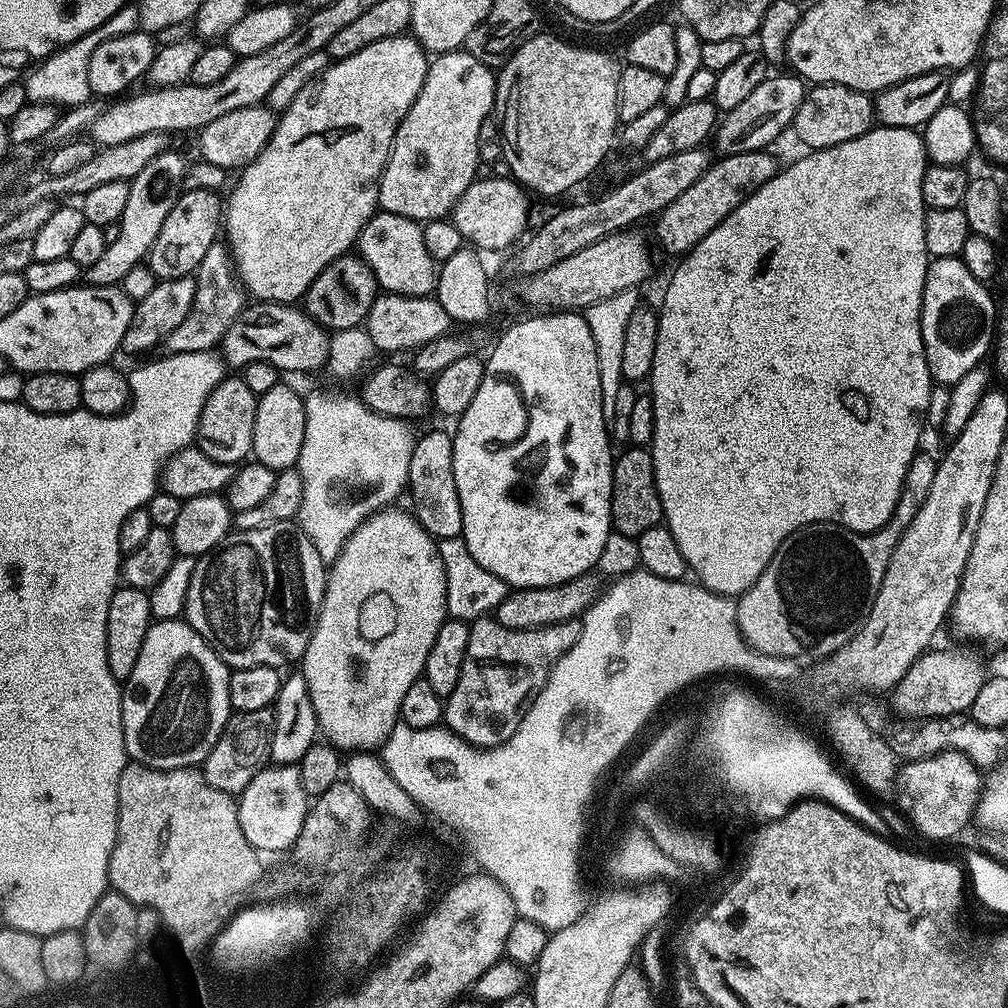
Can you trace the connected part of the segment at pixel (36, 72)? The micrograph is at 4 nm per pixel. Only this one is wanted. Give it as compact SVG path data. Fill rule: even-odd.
M130 2L122 6L118 14L110 14L110 18L106 18L102 26L90 30L90 34L70 42L64 48L59 48L51 56L45 56L27 73L28 80L23 81L29 101L34 104L55 104L57 106L87 105L89 103L87 100L93 99L89 71L90 57L94 54L94 50L98 50L98 46L102 46L102 42L110 38L118 38L122 34L130 34L137 29L139 29L139 6L136 2Z

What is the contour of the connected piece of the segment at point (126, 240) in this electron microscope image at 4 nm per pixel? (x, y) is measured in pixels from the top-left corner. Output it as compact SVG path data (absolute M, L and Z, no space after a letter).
M174 150L164 151L152 160L130 182L130 199L126 201L126 210L122 210L120 229L114 242L106 246L102 258L94 262L94 266L83 269L82 276L88 284L99 288L111 288L119 285L134 266L145 263L148 251L154 246L154 238L162 230L162 222L166 222L166 214L174 210L174 202L178 202L180 193L185 191L184 173L186 160Z

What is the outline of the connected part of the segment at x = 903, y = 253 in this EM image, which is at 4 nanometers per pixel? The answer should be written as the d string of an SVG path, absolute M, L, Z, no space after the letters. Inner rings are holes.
M873 126L866 134L854 138L850 142L842 142L838 146L829 148L817 148L809 151L808 156L793 162L789 168L781 167L770 182L766 182L758 190L754 190L725 220L718 222L702 242L698 242L689 252L683 253L680 265L672 272L668 285L664 288L664 305L659 305L658 315L660 329L658 330L658 346L654 346L654 366L650 377L650 395L654 406L654 434L650 451L654 462L654 478L656 489L662 502L664 511L663 523L674 534L674 542L678 542L678 550L682 550L682 558L686 558L691 575L709 592L717 592L719 596L729 598L739 597L748 587L757 580L766 570L770 558L778 550L778 546L792 532L799 528L805 528L808 524L840 524L855 532L873 532L878 530L894 514L898 506L900 491L904 488L906 470L910 470L910 462L916 457L920 444L920 431L926 427L926 413L928 403L931 400L934 381L930 370L926 366L926 350L922 342L922 330L920 329L920 311L922 310L922 294L924 293L924 279L930 259L926 250L926 234L924 233L924 203L922 186L924 172L927 171L930 161L928 151L924 149L924 137L915 128L886 128Z

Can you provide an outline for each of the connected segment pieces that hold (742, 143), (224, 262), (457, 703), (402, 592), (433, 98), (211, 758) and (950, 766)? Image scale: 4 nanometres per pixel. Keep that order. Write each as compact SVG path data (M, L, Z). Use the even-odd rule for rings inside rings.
M795 74L788 76L769 75L753 92L746 97L746 102L734 106L734 110L723 113L714 133L717 153L720 156L759 152L767 149L784 131L793 127L798 106L802 106L806 91L805 81Z
M223 243L212 244L210 250L206 250L206 258L202 258L200 267L196 269L194 275L196 289L190 314L186 314L186 318L182 318L181 325L165 338L162 348L167 355L200 353L215 349L223 341L226 330L239 318L246 307L245 293L234 275L230 253Z
M495 618L471 621L462 674L458 674L458 686L444 700L443 723L479 748L493 748L506 742L518 730L524 711L546 682L558 658L578 642L580 626L581 621L575 619L530 630L510 630Z
M387 506L375 512L373 516L362 521L358 530L350 534L350 538L342 546L342 554L331 561L326 572L326 583L324 585L324 601L318 614L318 622L312 631L310 642L304 651L302 661L302 675L306 678L306 686L310 690L310 702L314 702L314 714L319 731L323 739L337 750L349 748L349 753L363 753L365 750L376 750L387 740L388 735L396 729L400 720L400 707L402 698L410 686L414 686L416 680L424 675L426 658L430 658L430 646L434 646L434 638L438 638L438 630L442 630L444 621L449 619L447 610L447 576L443 560L440 557L440 549L437 541L430 533L416 521L411 511Z
M466 50L439 53L439 55L429 63L428 73L422 82L422 90L418 90L418 98L414 98L414 106L410 106L410 110L406 110L406 118L402 118L402 122L394 134L392 153L388 155L384 173L380 175L379 207L390 214L402 214L402 218L410 218L417 222L445 219L445 217L451 213L453 206L458 202L458 198L462 198L465 190L471 186L473 180L477 179L478 172L476 172L476 167L480 164L480 131L484 128L484 119L486 119L491 112L493 115L495 103L496 76L494 75L493 69L482 62L478 62L478 58L474 58Z
M272 708L232 712L214 750L210 750L210 754L204 759L202 771L206 782L210 782L210 786L218 786L218 790L223 792L244 792L246 786L250 786L254 774L261 772L269 763L272 727L275 721Z
M939 752L936 756L926 756L921 760L909 760L897 771L894 777L895 791L900 791L900 804L908 811L912 824L928 840L948 840L956 836L968 820L973 819L976 811L977 798L980 796L982 787L982 772L977 768L976 763L966 754L961 752Z

